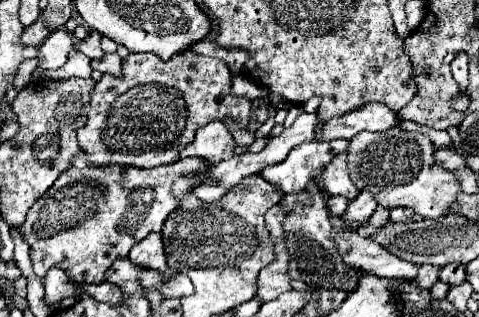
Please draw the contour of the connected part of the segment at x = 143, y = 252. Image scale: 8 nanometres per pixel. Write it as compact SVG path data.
M152 232L150 236L146 236L142 242L138 242L129 252L129 259L142 268L150 268L160 272L160 276L176 276L176 272L172 272L166 264L166 256L164 256L164 246L162 246L162 238L160 234Z

